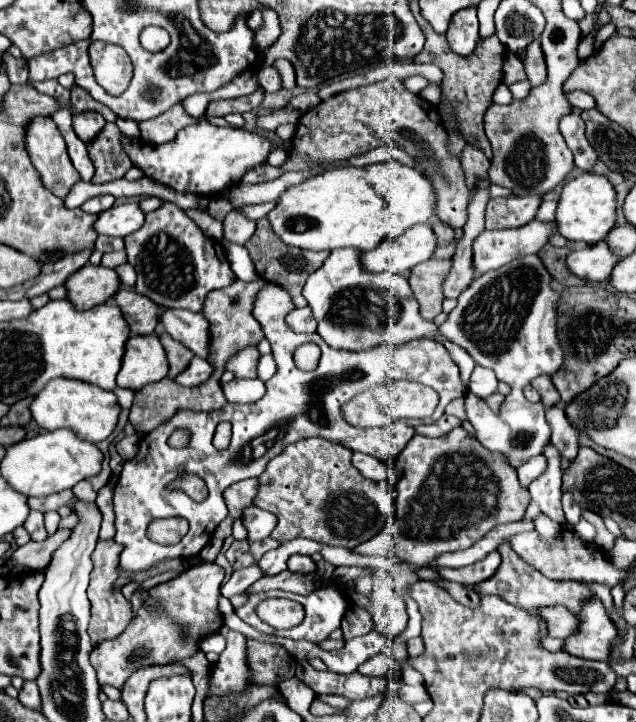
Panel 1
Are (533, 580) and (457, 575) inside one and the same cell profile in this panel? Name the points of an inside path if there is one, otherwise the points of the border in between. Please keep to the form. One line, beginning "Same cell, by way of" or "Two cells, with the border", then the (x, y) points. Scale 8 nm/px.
Two cells, with the border (473, 586), (490, 579), (497, 572), (502, 561), (498, 550)

